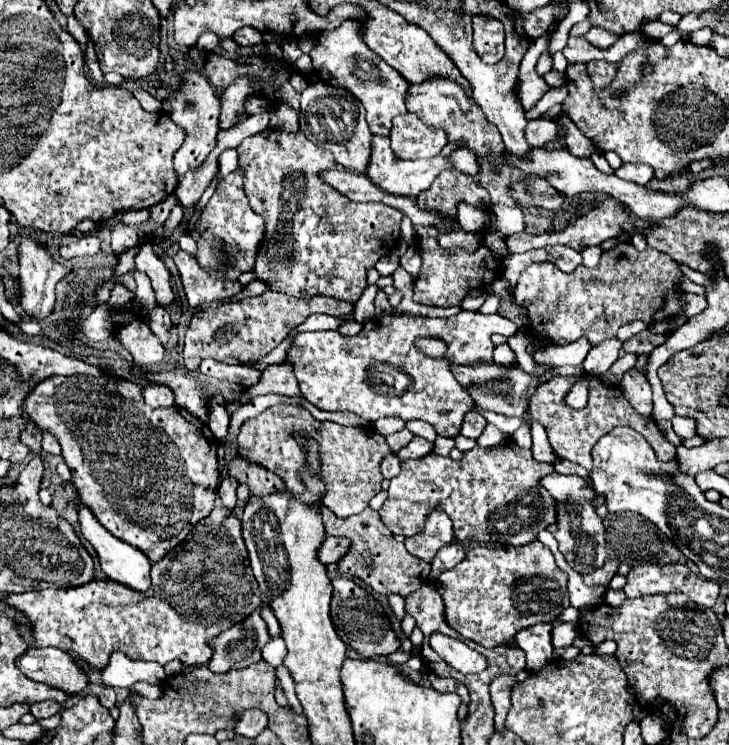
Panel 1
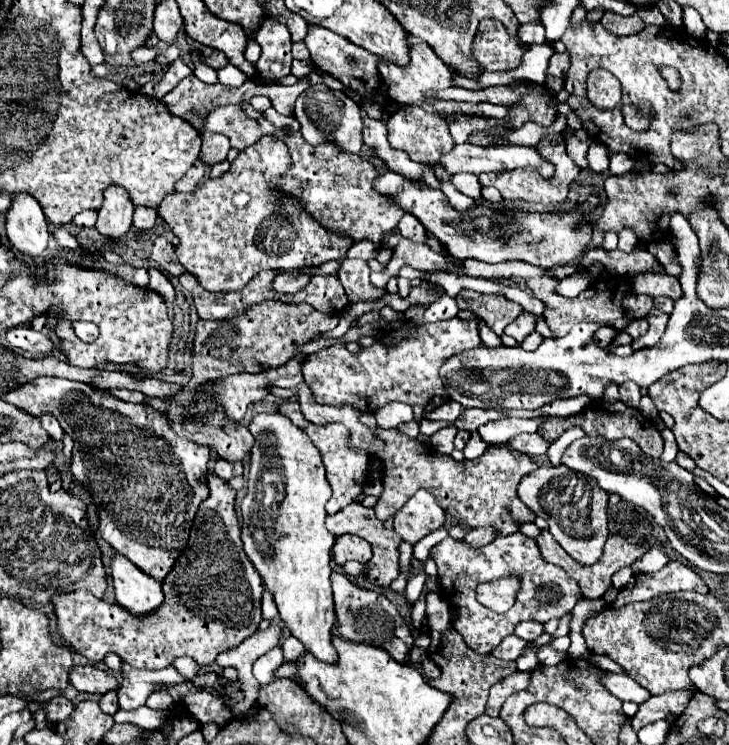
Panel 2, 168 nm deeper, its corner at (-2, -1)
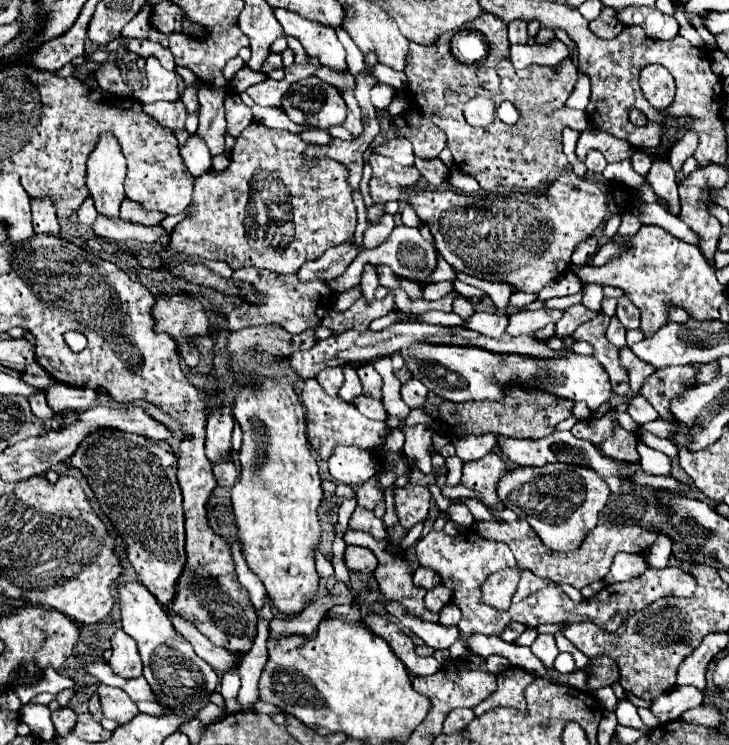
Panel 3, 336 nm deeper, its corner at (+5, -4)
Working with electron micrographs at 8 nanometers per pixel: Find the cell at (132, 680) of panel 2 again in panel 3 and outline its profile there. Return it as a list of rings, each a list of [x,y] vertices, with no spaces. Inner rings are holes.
[[[116,630],[116,634],[112,636],[112,658],[108,664],[116,676],[142,676],[142,660],[134,638],[124,634],[122,630]]]

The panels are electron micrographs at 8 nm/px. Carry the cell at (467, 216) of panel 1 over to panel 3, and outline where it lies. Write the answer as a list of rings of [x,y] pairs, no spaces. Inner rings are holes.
[[[440,158],[434,160],[416,160],[416,168],[420,176],[432,186],[432,188],[446,188],[448,186],[448,168]]]

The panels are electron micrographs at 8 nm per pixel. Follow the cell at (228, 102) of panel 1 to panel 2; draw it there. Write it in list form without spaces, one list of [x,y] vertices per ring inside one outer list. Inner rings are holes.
[[[265,19],[255,41],[261,45],[261,57],[255,63],[257,73],[261,73],[261,79],[273,81],[279,77],[287,77],[293,61],[291,35],[287,27],[275,19]]]

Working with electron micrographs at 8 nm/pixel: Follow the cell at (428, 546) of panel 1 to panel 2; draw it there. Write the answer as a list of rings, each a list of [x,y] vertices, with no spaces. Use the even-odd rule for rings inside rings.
[[[425,489],[417,491],[407,501],[407,505],[395,513],[395,531],[399,533],[401,539],[409,541],[411,545],[415,545],[431,531],[443,527],[443,523],[445,523],[445,511]]]

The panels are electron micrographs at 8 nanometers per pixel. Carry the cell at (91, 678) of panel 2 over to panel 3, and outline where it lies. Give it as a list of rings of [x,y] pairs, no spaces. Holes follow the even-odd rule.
[[[100,684],[98,696],[100,696],[102,712],[106,718],[114,718],[120,724],[126,724],[138,714],[138,706],[126,696],[126,692],[122,688],[112,688],[112,686]]]

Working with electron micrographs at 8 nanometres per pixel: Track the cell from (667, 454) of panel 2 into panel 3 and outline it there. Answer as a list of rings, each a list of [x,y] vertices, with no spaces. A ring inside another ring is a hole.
[[[642,442],[642,446],[638,446],[638,454],[640,454],[644,474],[652,474],[652,476],[670,476],[672,474],[672,460],[664,452],[654,450]]]

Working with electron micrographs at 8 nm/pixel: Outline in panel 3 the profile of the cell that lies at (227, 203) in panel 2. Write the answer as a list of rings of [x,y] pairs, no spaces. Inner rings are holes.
[[[250,124],[238,136],[230,154],[230,166],[222,172],[206,172],[194,178],[190,216],[172,232],[166,256],[190,260],[222,260],[232,270],[246,266],[266,268],[280,274],[296,274],[306,260],[316,260],[328,248],[350,242],[356,230],[356,208],[348,186],[348,172],[334,160],[318,160],[312,166],[302,160],[306,142],[288,130]]]

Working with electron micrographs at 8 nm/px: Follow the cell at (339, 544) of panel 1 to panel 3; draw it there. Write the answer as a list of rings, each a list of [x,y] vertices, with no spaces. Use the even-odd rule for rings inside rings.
[[[346,546],[344,564],[350,572],[374,572],[374,568],[378,566],[378,560],[364,546]]]

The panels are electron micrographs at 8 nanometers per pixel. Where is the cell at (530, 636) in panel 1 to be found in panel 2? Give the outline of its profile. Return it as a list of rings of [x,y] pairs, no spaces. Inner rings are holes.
[[[523,621],[521,625],[517,625],[515,635],[526,641],[533,641],[535,637],[539,637],[543,633],[543,625],[537,621]]]

